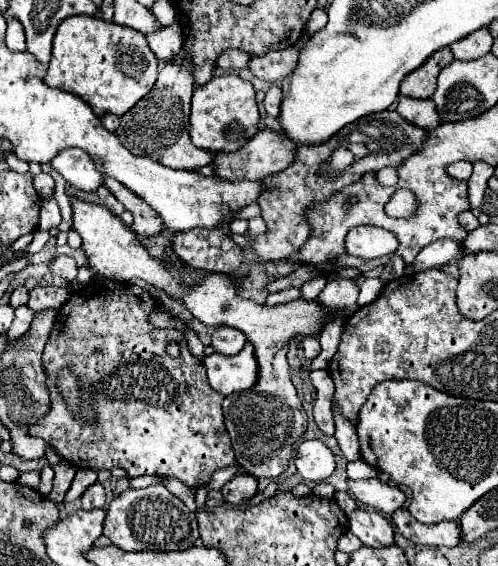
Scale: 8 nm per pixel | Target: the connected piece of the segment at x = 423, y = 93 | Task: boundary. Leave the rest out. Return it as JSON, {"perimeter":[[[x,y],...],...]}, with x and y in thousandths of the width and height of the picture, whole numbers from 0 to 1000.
{"perimeter":[[[886,87],[886,94],[869,94],[837,129],[821,129],[813,143],[805,147],[805,168],[833,171],[833,175],[861,175],[873,164],[878,150],[878,133],[894,115],[910,108],[910,90],[906,87]]]}

